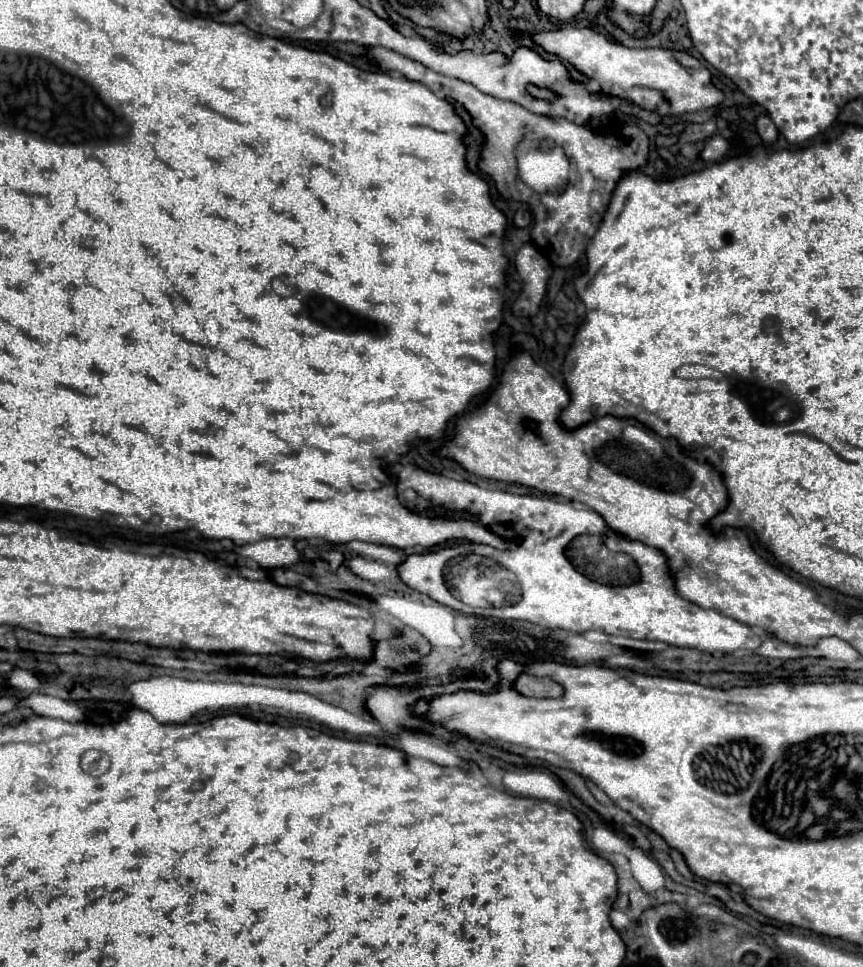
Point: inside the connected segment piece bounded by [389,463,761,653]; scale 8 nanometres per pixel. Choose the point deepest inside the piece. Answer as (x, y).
(555, 595)

